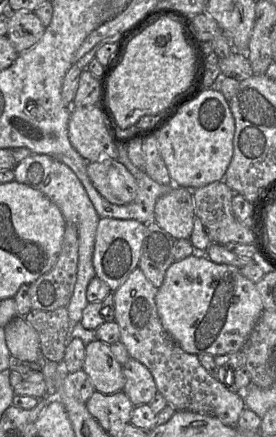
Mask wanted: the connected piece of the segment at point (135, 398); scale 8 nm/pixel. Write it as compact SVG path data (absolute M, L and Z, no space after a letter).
M130 358L122 365L125 377L123 392L129 397L134 406L151 402L158 392L154 378L149 369L141 362Z

